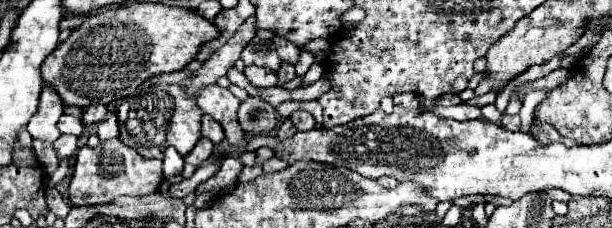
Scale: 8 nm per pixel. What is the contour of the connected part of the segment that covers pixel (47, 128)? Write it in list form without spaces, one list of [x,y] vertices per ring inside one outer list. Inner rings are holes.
[[[43,86],[39,110],[29,120],[29,126],[27,126],[31,136],[43,142],[55,142],[61,136],[61,132],[57,130],[57,120],[63,114],[63,108],[65,104],[61,102],[61,96],[53,90],[53,86]]]

